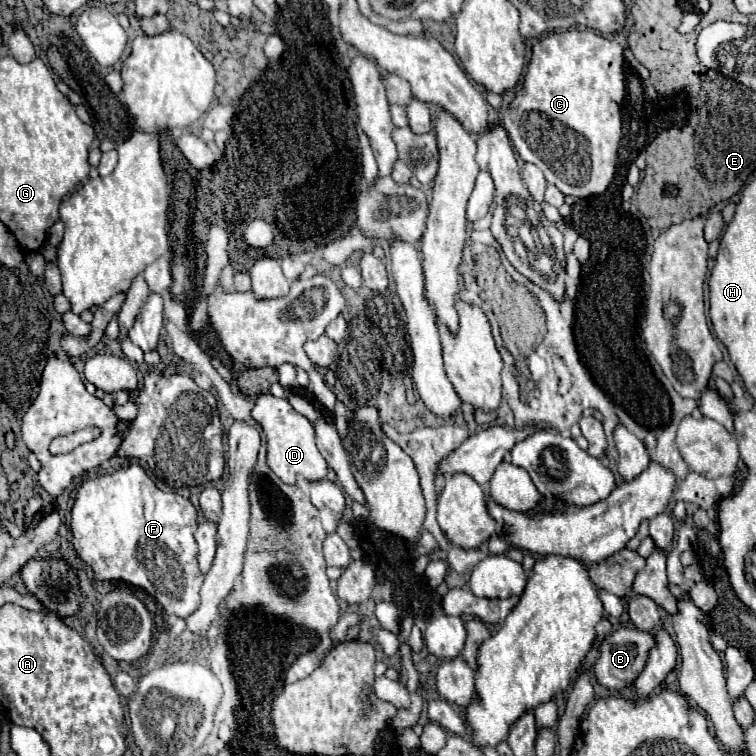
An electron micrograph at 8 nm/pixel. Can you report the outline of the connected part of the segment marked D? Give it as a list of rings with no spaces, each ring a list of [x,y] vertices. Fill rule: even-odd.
[[[262,394],[258,396],[254,410],[252,410],[254,420],[262,426],[266,434],[266,450],[268,450],[268,466],[280,480],[286,484],[296,484],[296,478],[302,476],[308,482],[318,482],[324,480],[328,474],[328,466],[320,450],[316,448],[316,434],[314,426],[300,416],[288,400],[276,398],[272,394]]]

